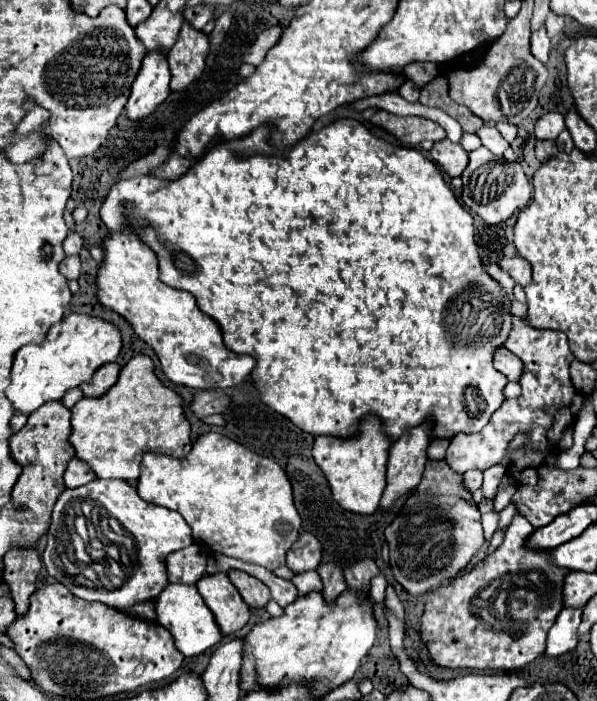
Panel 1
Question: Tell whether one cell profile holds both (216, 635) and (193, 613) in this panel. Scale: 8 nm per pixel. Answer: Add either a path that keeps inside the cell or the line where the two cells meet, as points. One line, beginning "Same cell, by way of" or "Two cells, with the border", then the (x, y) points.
Same cell, by way of (205, 623)

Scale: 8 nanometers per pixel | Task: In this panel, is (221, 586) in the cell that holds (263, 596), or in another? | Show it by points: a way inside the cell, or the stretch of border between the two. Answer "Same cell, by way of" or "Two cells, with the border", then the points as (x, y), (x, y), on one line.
Two cells, with the border (228, 573), (230, 582), (234, 584), (244, 602), (252, 609)

